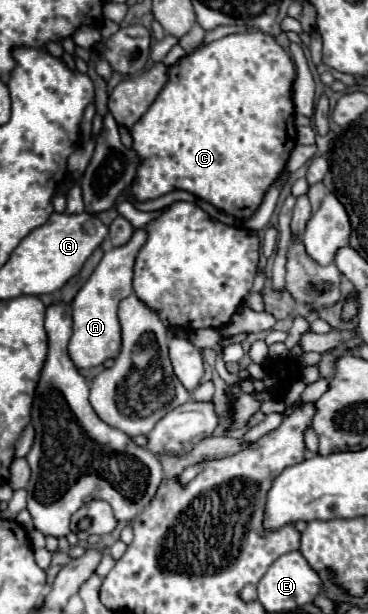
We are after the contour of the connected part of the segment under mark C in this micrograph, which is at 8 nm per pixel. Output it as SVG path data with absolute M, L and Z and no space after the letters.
M244 32L244 34L230 34L224 36L220 40L214 40L198 50L194 50L192 54L186 54L182 60L178 60L174 66L168 68L168 82L162 88L162 92L158 94L158 98L154 100L154 104L148 108L148 112L134 124L132 128L132 140L134 140L134 150L138 154L138 158L142 158L142 166L138 166L138 174L132 182L132 192L136 196L138 202L146 202L146 200L154 200L160 198L172 190L186 190L192 192L196 198L202 198L210 204L214 204L216 208L224 210L226 214L238 218L238 220L248 220L256 208L262 202L264 192L270 188L270 184L280 176L280 172L284 170L288 156L296 144L296 126L294 126L294 102L292 102L292 78L296 76L296 68L292 58L288 56L288 52L270 36L270 34L262 34L262 32Z

